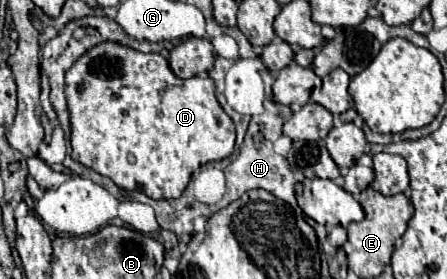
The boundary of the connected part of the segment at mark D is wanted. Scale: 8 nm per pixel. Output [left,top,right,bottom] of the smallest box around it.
[66,41,236,199]

